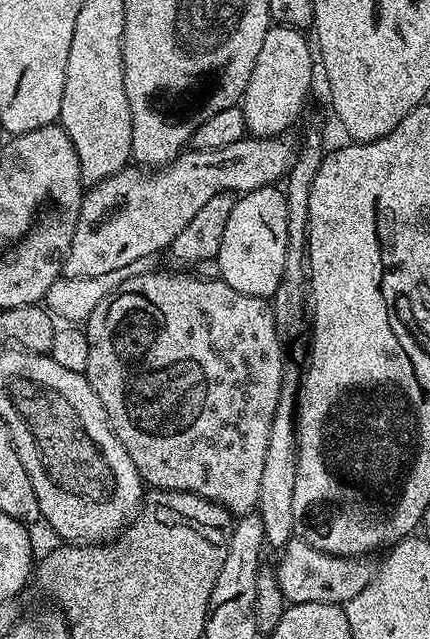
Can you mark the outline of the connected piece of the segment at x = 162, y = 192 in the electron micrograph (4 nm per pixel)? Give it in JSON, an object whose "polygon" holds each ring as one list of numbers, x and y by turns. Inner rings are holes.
{"polygon":[[243,138,240,142,232,142,232,146,224,146,224,150,183,151,173,162,159,167,155,176,145,167,127,166,104,178,82,197,76,230,64,261,64,276,68,279,95,278,131,265,136,258,158,256,169,249,176,234,180,234,216,194,241,194,277,185,293,168,296,159,295,149,290,149,284,141,282,138]]}

